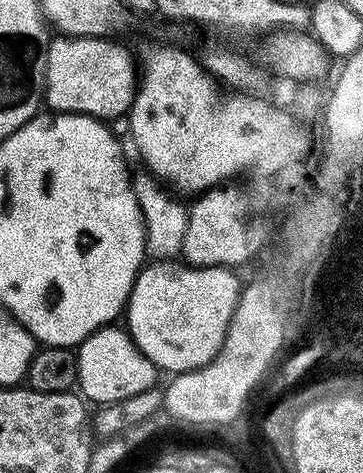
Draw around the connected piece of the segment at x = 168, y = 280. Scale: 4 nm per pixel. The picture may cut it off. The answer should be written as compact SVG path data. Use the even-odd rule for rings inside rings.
M152 260L136 275L136 282L132 286L132 295L128 298L126 307L126 329L138 344L141 352L152 361L161 371L172 370L173 375L184 374L188 370L196 370L212 361L213 356L222 348L222 340L226 336L228 326L232 323L232 317L236 311L236 302L240 298L242 282L235 278L233 271L226 266L190 266L180 260Z

